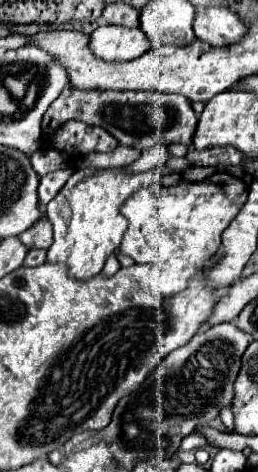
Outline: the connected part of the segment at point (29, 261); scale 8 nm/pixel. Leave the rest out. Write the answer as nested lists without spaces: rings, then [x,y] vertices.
[[[29,249],[23,265],[25,265],[25,267],[37,267],[37,265],[45,263],[45,255],[47,255],[45,249]]]

